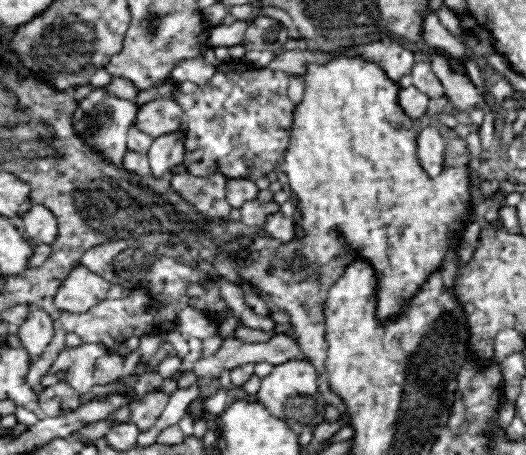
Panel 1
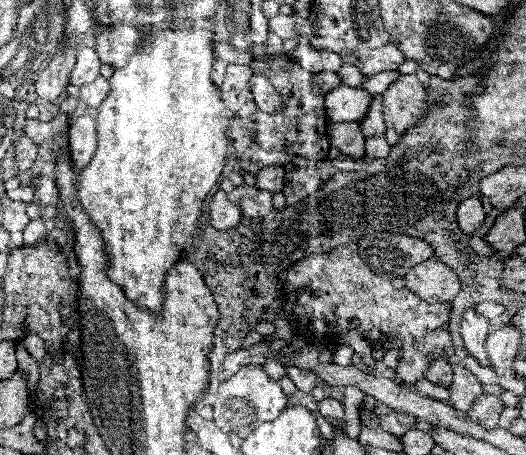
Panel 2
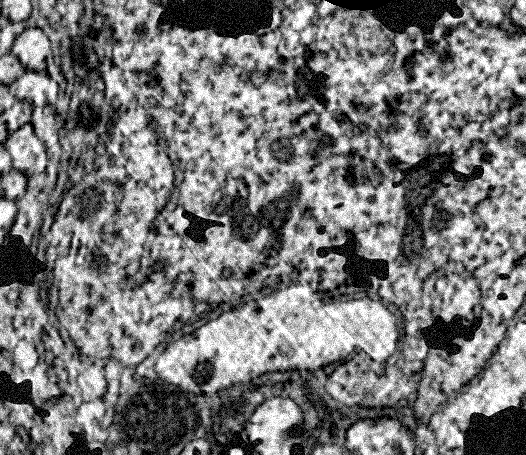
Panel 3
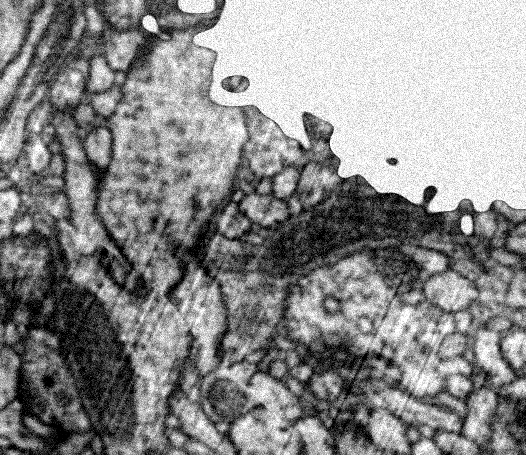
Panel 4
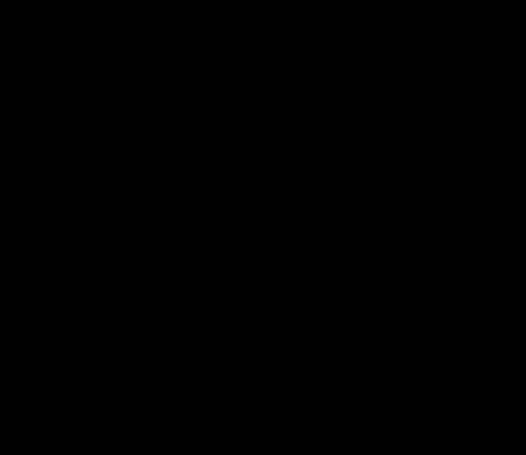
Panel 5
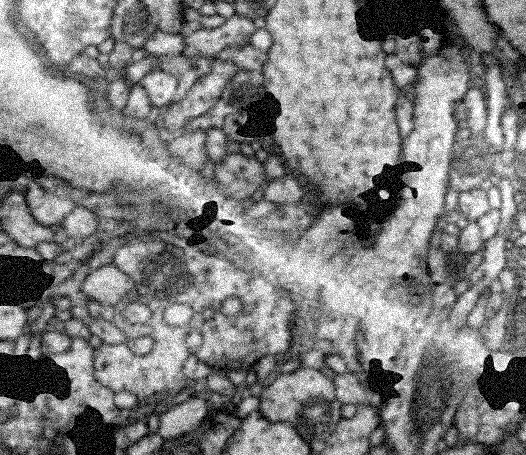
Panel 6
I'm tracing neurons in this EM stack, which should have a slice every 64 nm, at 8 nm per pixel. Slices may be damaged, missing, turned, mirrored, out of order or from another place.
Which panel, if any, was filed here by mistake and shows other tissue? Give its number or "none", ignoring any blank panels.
3

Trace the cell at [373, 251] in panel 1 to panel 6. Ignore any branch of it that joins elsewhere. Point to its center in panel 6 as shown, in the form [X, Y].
[329, 101]

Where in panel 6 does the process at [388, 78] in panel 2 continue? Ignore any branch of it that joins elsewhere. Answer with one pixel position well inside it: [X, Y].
[145, 66]

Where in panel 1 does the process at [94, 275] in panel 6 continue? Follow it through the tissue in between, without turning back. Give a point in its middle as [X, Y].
[81, 289]

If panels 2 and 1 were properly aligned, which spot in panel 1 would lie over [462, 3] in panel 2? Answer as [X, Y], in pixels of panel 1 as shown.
[47, 11]

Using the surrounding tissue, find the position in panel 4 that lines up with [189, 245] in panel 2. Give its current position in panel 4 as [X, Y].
[202, 257]

